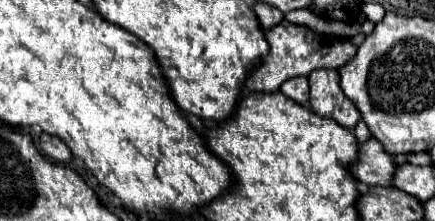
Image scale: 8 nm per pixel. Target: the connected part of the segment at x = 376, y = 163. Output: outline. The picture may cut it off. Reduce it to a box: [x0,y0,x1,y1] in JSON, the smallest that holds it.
[350,138,396,186]

